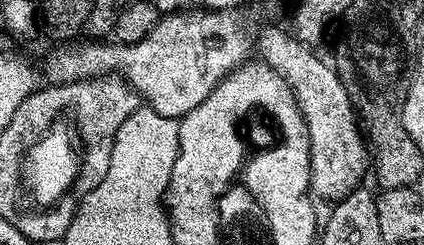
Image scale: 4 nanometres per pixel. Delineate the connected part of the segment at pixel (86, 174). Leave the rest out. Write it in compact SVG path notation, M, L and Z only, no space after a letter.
M102 74L100 78L84 78L81 80L81 104L65 102L65 104L49 104L49 112L58 116L73 115L77 121L77 130L81 133L81 142L85 145L80 155L80 166L77 179L72 189L78 195L89 194L107 176L107 168L111 168L111 148L117 139L119 128L133 112L139 109L139 95L124 78L115 74Z

